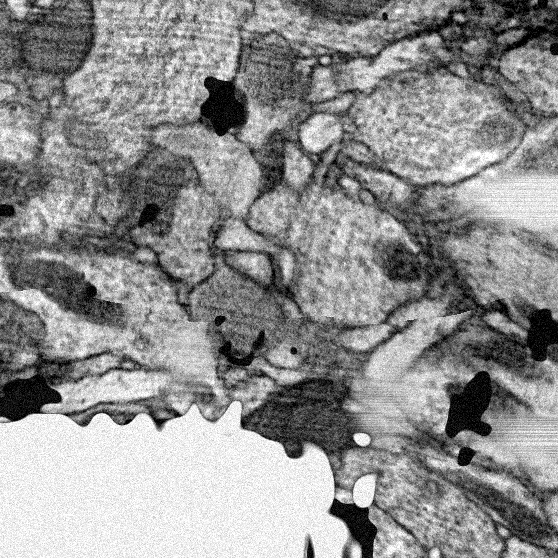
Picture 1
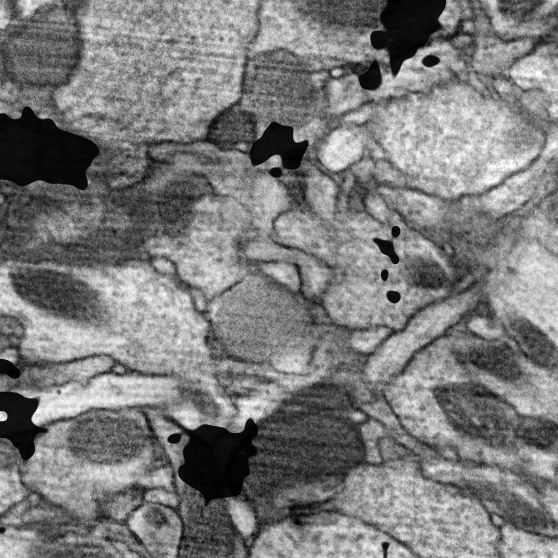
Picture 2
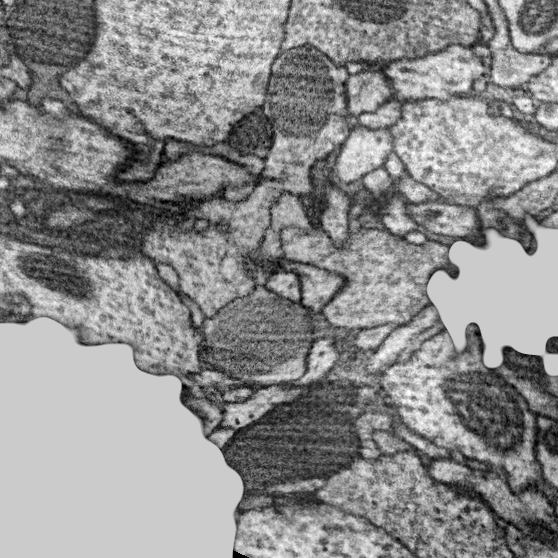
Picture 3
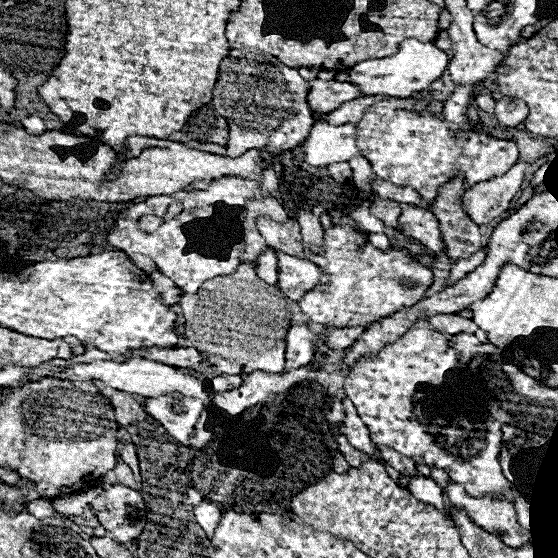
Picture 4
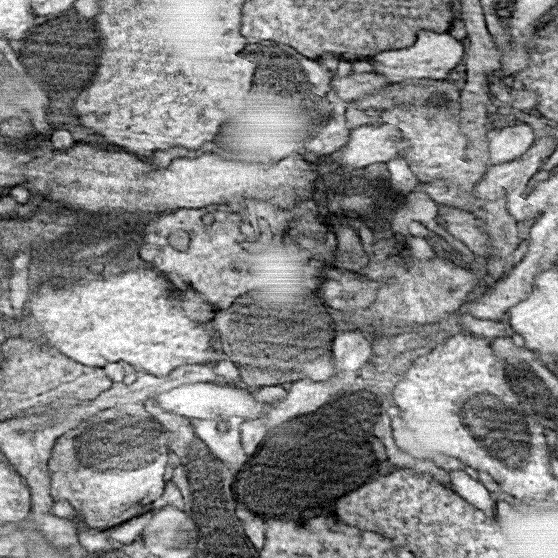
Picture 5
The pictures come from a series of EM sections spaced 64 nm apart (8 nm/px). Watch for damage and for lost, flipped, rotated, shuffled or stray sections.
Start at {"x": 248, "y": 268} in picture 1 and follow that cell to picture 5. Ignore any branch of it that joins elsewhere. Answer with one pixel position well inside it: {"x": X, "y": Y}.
{"x": 311, "y": 277}

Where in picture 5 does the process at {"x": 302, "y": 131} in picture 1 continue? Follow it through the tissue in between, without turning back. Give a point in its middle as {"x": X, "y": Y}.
{"x": 370, "y": 144}

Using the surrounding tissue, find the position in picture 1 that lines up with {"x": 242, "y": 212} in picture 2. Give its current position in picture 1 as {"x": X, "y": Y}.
{"x": 221, "y": 198}

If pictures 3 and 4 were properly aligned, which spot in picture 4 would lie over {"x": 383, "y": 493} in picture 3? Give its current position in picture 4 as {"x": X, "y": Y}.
{"x": 352, "y": 505}

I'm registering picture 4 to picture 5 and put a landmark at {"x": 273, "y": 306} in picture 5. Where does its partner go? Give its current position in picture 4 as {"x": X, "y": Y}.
{"x": 238, "y": 294}

